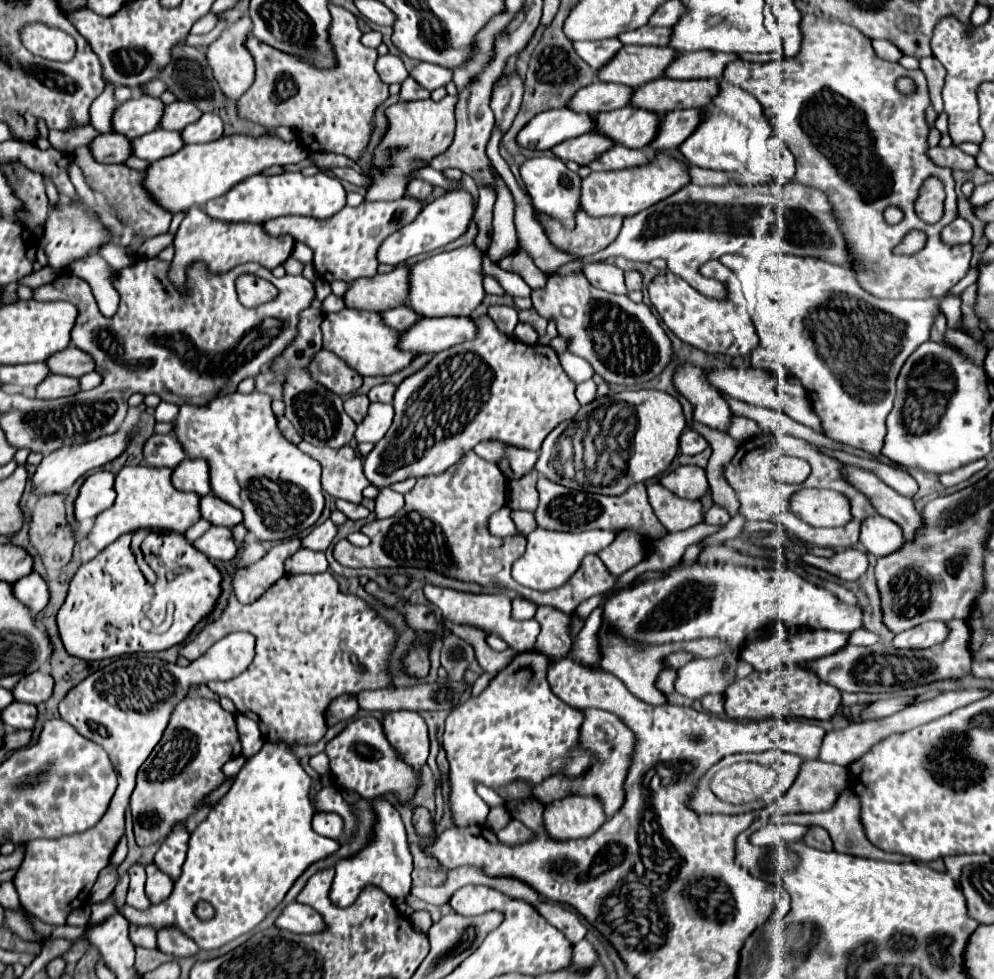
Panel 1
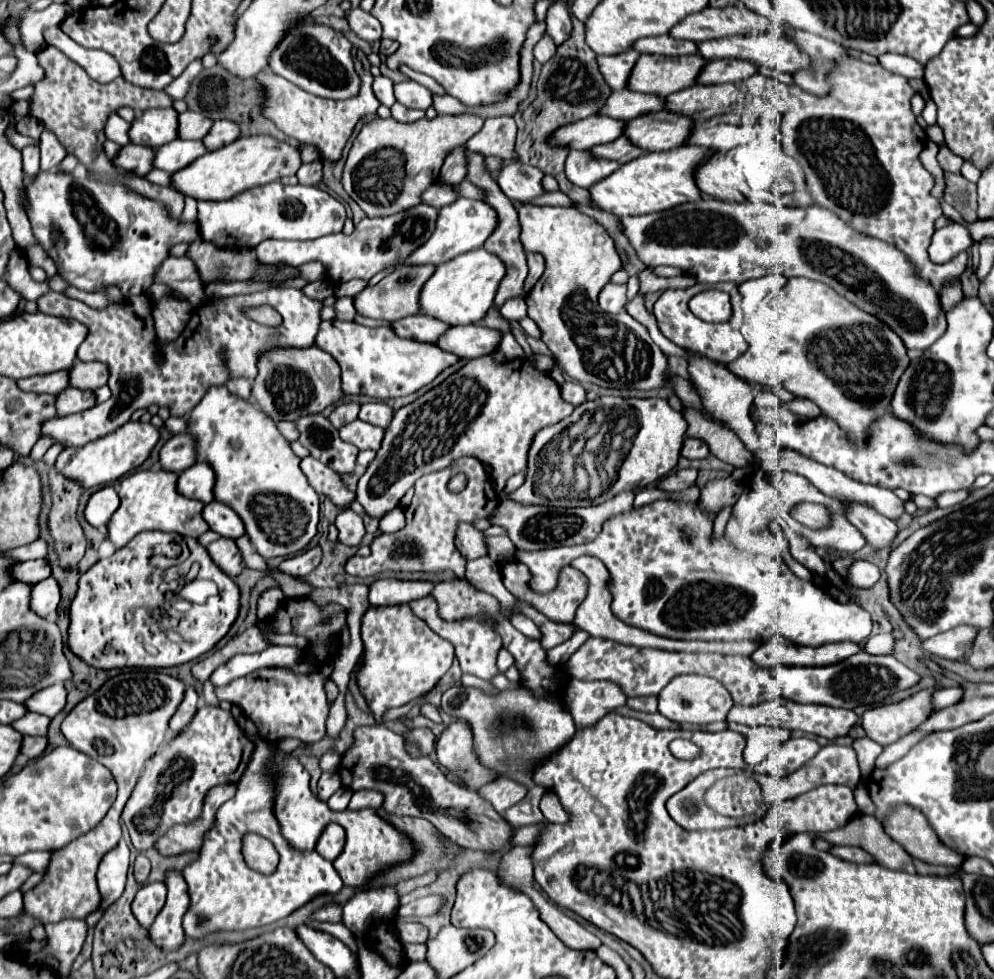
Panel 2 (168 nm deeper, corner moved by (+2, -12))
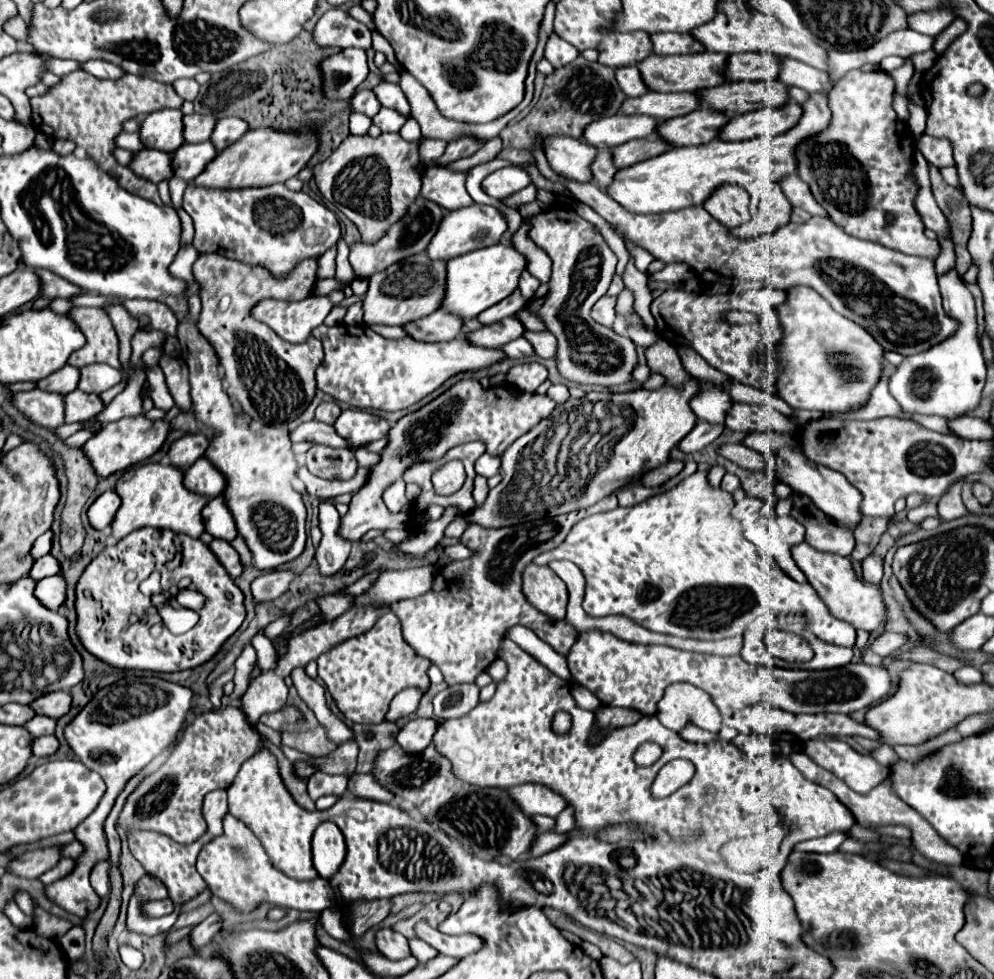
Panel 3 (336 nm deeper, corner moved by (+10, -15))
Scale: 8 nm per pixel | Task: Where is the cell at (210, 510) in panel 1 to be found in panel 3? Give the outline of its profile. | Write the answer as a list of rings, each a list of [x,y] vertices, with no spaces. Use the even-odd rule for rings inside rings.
[[[224,495],[214,497],[204,509],[202,509],[202,517],[204,517],[204,525],[206,531],[216,537],[216,539],[224,539],[224,541],[232,541],[238,531],[236,531],[236,523],[232,513],[228,511],[226,499]]]

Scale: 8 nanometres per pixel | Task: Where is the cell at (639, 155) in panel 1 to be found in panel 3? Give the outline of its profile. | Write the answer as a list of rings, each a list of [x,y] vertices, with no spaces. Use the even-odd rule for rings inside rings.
[[[548,135],[544,139],[544,151],[550,167],[562,177],[582,183],[592,181],[590,165],[598,153],[596,147],[566,135]]]

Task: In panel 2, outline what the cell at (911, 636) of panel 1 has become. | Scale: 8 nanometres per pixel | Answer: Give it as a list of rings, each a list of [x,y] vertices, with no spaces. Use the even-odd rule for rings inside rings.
[[[956,626],[948,632],[942,632],[942,634],[936,634],[928,640],[924,640],[922,648],[924,648],[924,652],[928,652],[932,656],[940,656],[946,660],[960,660],[970,650],[974,636],[976,636],[974,628]]]

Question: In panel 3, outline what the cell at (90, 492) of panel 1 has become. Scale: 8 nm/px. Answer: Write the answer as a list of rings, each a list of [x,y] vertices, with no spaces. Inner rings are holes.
[[[106,491],[102,493],[94,505],[88,509],[88,517],[90,517],[90,523],[94,529],[106,529],[112,521],[114,521],[114,515],[116,511],[120,509],[120,497],[116,495],[116,491]]]

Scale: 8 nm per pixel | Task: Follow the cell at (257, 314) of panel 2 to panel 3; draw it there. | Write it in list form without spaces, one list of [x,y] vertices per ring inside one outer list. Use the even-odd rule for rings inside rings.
[[[218,253],[200,255],[192,267],[194,281],[200,285],[200,299],[202,299],[202,313],[198,317],[198,329],[210,341],[210,345],[214,347],[214,351],[220,359],[220,365],[224,367],[224,381],[228,383],[228,389],[226,389],[228,395],[234,397],[240,403],[240,407],[260,425],[280,427],[280,425],[288,425],[290,421],[294,421],[296,417],[302,415],[302,411],[306,409],[306,405],[310,405],[310,401],[314,397],[314,391],[316,391],[314,373],[316,373],[316,367],[320,365],[320,359],[324,357],[324,351],[322,351],[322,343],[318,339],[314,339],[312,335],[304,343],[284,341],[266,323],[256,321],[252,317],[252,307],[256,303],[260,303],[262,299],[302,301],[302,299],[310,297],[314,283],[316,283],[316,269],[318,269],[318,261],[306,259],[304,263],[300,263],[296,267],[296,271],[292,271],[290,277],[272,279],[272,275],[268,275],[268,271],[264,271],[262,267],[248,267],[246,263],[232,261]],[[226,295],[230,297],[230,307],[226,311],[218,311],[220,299]]]

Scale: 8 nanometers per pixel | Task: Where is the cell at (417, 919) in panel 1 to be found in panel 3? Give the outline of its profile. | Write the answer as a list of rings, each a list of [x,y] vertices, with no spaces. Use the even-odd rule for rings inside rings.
[[[380,929],[376,935],[376,943],[378,949],[384,957],[388,957],[390,961],[398,961],[410,955],[410,947],[408,947],[408,939],[400,933],[396,933],[394,929]]]

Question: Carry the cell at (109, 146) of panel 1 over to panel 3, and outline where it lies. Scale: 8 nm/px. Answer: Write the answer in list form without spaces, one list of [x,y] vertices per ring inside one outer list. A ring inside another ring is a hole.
[[[144,149],[140,153],[134,153],[130,169],[134,169],[136,175],[152,183],[160,183],[174,175],[170,153],[164,153],[158,149]]]

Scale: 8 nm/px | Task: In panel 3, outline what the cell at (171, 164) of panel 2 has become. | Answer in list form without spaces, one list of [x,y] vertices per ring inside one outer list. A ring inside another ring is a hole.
[[[206,141],[206,143],[198,143],[198,145],[188,145],[184,143],[178,151],[172,153],[172,167],[176,167],[176,177],[184,179],[184,181],[192,181],[196,179],[206,165],[218,155],[216,147]]]

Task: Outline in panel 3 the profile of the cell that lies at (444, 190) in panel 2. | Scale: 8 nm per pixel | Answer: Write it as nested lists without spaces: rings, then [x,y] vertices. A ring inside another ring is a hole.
[[[428,167],[422,177],[422,193],[426,199],[440,203],[446,209],[460,209],[472,205],[472,197],[466,191],[468,171],[454,171],[448,167]]]

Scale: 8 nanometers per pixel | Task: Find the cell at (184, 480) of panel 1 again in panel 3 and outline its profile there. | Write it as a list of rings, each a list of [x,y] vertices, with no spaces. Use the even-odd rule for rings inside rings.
[[[200,457],[190,469],[186,469],[184,485],[194,493],[202,493],[212,499],[224,493],[226,479],[206,457]]]

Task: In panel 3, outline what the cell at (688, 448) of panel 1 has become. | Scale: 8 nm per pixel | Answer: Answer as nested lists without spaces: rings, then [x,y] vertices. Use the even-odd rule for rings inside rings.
[[[698,421],[696,427],[680,441],[680,449],[684,453],[696,453],[702,447],[710,445],[712,441],[716,441],[724,431],[724,425],[712,425],[706,421]]]

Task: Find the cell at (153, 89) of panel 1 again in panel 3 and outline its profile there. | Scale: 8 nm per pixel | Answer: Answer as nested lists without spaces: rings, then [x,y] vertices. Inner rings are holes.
[[[178,79],[172,85],[176,87],[176,93],[186,101],[194,101],[198,91],[200,91],[200,85],[194,79]]]

